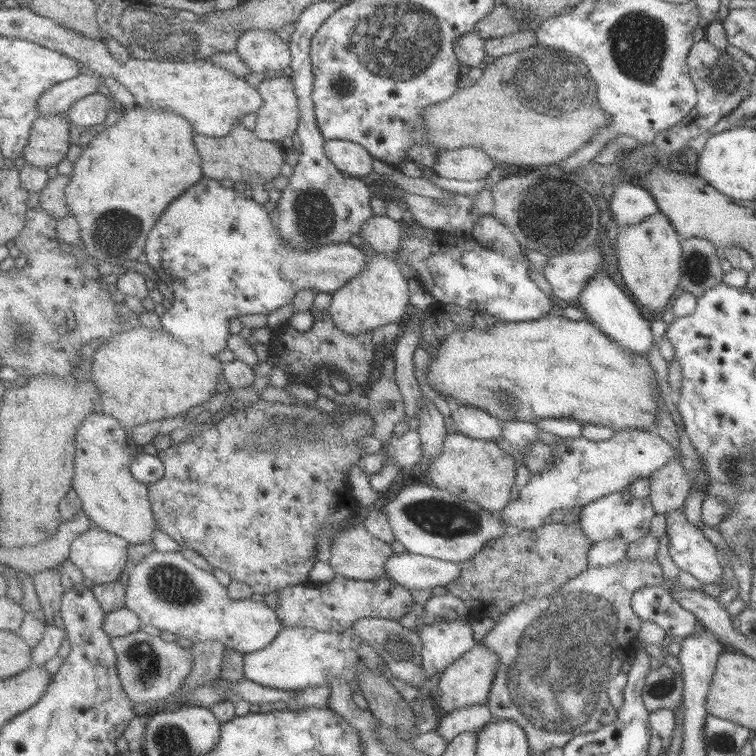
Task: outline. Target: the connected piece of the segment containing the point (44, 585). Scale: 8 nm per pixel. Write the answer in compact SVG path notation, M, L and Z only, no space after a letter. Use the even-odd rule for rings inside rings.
M51 568L49 572L36 574L34 576L34 584L42 612L45 614L46 622L49 626L55 626L54 620L56 614L61 612L63 596L65 596L65 588L61 584L61 575L63 569Z

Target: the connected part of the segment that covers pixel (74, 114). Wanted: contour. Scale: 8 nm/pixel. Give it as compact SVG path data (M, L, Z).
M93 93L85 96L73 104L73 108L68 111L67 119L73 123L74 127L101 128L101 123L107 119L109 105L117 106L117 103L107 99L101 93Z

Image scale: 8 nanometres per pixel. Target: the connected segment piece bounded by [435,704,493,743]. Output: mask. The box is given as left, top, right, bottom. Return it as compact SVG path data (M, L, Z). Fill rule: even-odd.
M478 704L440 716L435 729L443 739L447 739L447 743L451 743L462 732L481 730L492 720L493 713L488 704Z

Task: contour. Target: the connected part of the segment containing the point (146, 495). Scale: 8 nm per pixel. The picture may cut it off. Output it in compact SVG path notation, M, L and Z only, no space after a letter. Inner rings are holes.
M103 412L90 414L76 436L74 490L95 526L117 534L131 544L150 545L158 521L154 516L149 485L139 482L132 474L136 456L129 446L129 438L130 430L118 418Z

